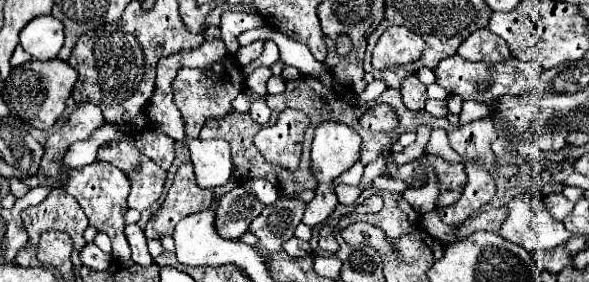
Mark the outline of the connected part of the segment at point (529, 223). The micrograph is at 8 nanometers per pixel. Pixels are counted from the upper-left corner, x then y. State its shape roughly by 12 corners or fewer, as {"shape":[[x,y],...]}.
{"shape":[[531,191],[511,199],[499,235],[529,253],[567,243],[571,233]]}

